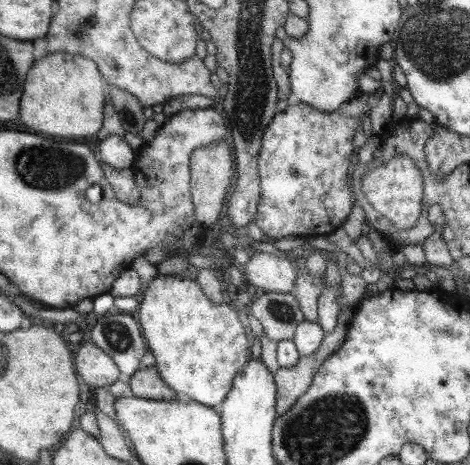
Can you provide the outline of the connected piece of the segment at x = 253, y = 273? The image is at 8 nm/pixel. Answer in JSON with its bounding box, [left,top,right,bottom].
[240,250,297,294]

